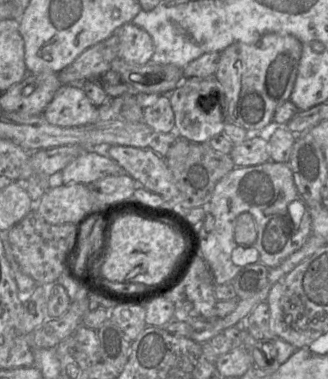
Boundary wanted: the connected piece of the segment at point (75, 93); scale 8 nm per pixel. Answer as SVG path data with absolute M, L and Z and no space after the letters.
M81 84L62 85L43 111L52 125L81 127L96 123L99 108L88 98Z

